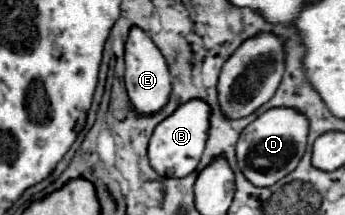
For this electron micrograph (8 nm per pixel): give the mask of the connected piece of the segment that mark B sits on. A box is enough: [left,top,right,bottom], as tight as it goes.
[149,99,211,177]

